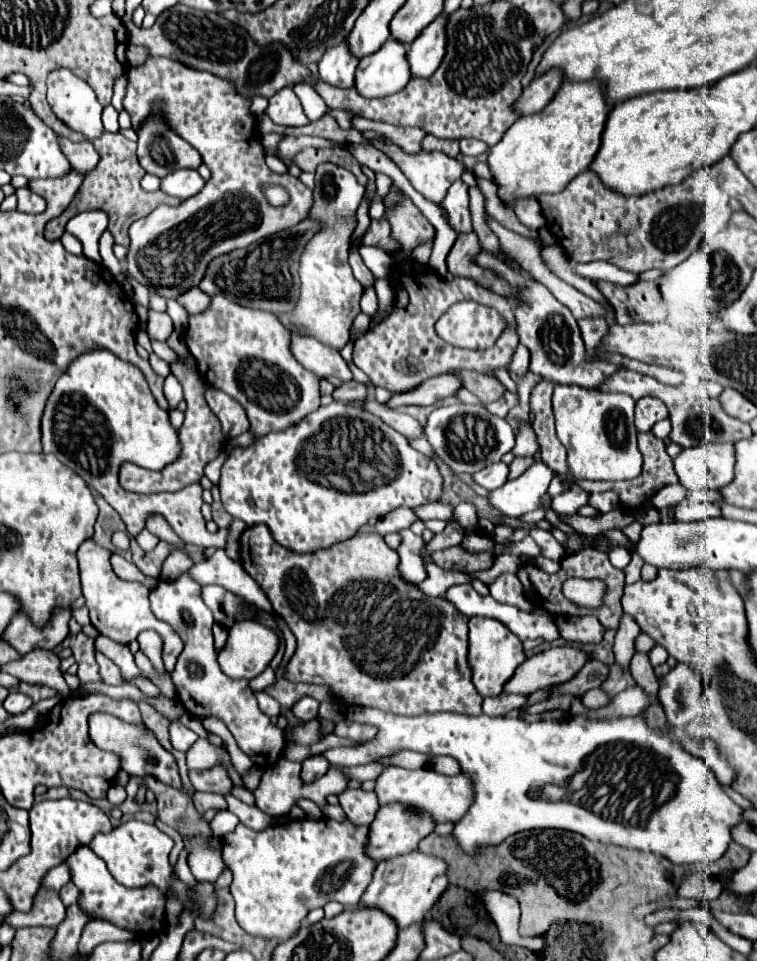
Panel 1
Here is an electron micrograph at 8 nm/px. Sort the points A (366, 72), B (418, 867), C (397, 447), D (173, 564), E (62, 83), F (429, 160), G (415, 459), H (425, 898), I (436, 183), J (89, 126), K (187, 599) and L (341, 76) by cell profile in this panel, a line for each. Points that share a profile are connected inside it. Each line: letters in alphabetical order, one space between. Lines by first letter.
A
B H
C G
D
E J
F I
K
L

